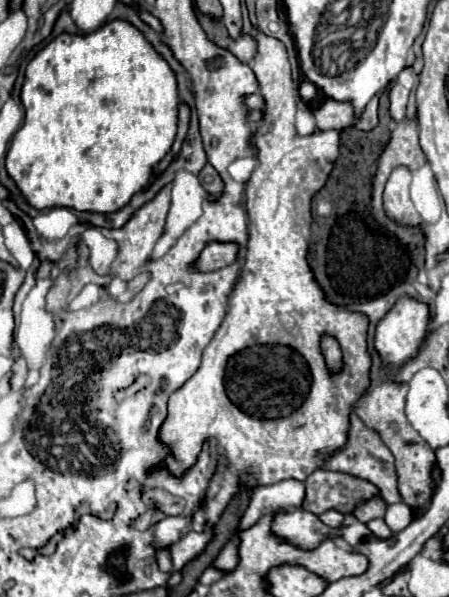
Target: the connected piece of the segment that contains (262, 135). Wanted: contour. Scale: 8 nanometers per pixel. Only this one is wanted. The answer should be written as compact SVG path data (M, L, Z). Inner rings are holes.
M249 21L243 23L243 33L249 33L253 39L257 39L257 55L251 61L251 69L257 77L259 93L265 101L261 111L263 123L259 123L253 135L259 167L253 171L245 187L245 205L251 219L247 263L243 267L243 277L229 297L227 317L217 329L213 341L203 351L201 367L181 389L177 389L169 397L167 419L159 429L159 441L169 447L169 455L165 457L163 465L173 477L181 477L197 463L197 457L207 441L213 447L221 449L221 459L225 461L225 465L229 465L229 481L223 485L219 497L207 499L203 507L205 527L217 523L221 511L241 487L253 489L257 485L273 485L283 479L305 481L315 469L319 469L319 461L323 461L327 453L341 449L347 441L349 413L353 409L353 403L367 391L371 367L365 339L367 317L363 313L343 311L341 307L329 303L307 265L307 243L311 235L311 199L325 185L337 161L339 131L317 133L315 139L307 139L297 133L297 91L295 83L291 81L291 67L283 43L263 35L259 29L253 29ZM323 335L335 337L343 351L343 365L335 373L329 371L321 353ZM305 369L309 369L309 379L297 381L297 377L305 377Z

